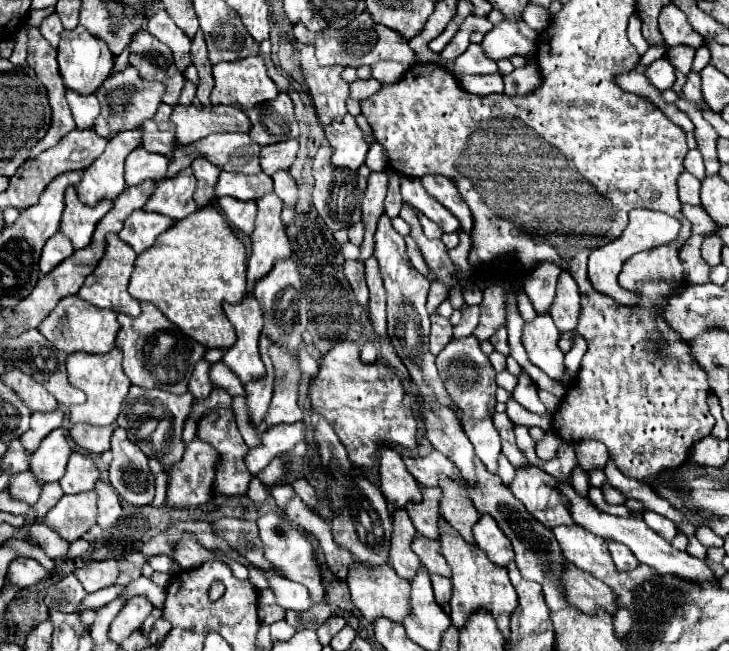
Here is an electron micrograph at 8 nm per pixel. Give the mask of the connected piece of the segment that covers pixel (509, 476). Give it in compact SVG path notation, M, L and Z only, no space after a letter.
M500 456L500 470L498 470L498 476L504 480L504 484L508 484L510 486L510 482L514 480L514 476L516 476L516 468L512 468L512 464L504 458L504 456Z

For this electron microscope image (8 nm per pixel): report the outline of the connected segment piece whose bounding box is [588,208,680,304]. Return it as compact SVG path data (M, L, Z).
M632 210L630 212L630 224L624 230L624 234L620 238L616 238L614 242L608 242L606 246L600 246L596 250L592 250L592 256L588 258L588 278L595 290L608 294L610 298L614 298L618 304L638 304L638 296L634 292L628 292L624 288L618 286L618 274L620 273L624 261L633 255L664 244L670 244L680 232L680 222L668 214L656 212L656 210Z

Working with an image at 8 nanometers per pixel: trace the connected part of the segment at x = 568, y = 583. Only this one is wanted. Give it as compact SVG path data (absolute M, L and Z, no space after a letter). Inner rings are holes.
M566 564L566 572L562 576L564 576L564 588L570 606L586 614L592 614L598 608L606 610L612 616L616 614L614 600L610 600L612 596L608 596L608 586L604 582L600 582L588 572L582 572L572 564Z

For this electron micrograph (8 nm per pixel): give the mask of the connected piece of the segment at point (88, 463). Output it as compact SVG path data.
M74 452L70 456L64 478L60 478L60 486L62 486L64 494L78 494L84 490L92 490L94 484L98 482L98 478L100 478L100 472L98 472L94 460L86 454Z

